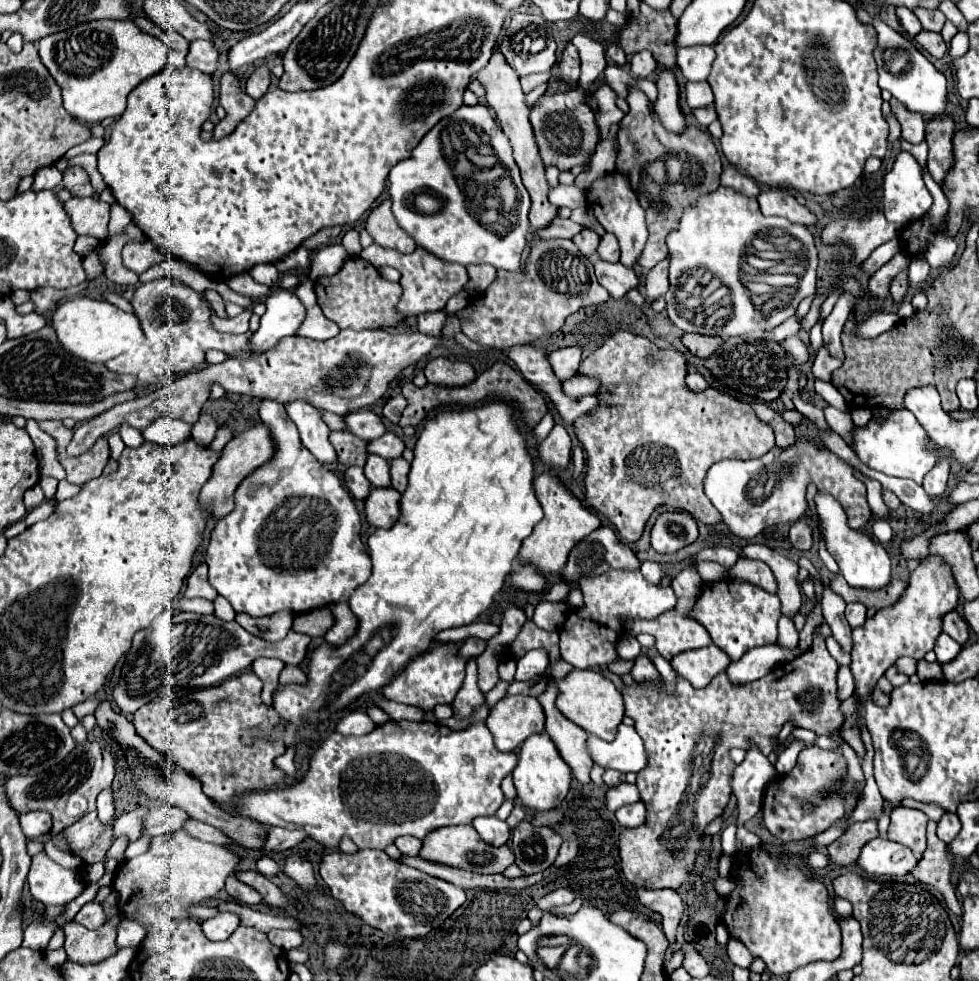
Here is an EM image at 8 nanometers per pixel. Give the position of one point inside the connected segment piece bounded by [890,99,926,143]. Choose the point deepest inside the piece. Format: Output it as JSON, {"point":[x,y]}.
{"point":[912,124]}

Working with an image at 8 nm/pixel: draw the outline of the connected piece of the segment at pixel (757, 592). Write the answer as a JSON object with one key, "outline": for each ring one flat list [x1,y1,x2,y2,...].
{"outline":[[726,575,716,583,704,583,700,595,688,613,688,617,696,617,698,623,710,633,714,645,718,645,732,661,738,661,746,651,762,645,776,643,778,639,778,619,780,619,780,601,776,593,768,593,752,583,732,579]]}

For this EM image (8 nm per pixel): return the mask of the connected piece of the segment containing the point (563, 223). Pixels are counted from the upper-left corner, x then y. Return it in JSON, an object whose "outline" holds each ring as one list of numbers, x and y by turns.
{"outline":[[556,219,552,221,550,227,546,229,540,229,540,231,534,231,536,235,540,235,542,239,572,239,574,235,578,235,580,231,584,231,586,227,580,225,580,223,574,223,572,219]]}

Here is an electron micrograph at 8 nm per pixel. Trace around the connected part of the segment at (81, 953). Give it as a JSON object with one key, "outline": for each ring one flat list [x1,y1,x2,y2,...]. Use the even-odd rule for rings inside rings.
{"outline":[[121,913,102,925,100,929,86,929,76,921,64,923,60,929,66,935,64,949,74,963,98,963,118,951,116,947,117,926,123,920]]}

